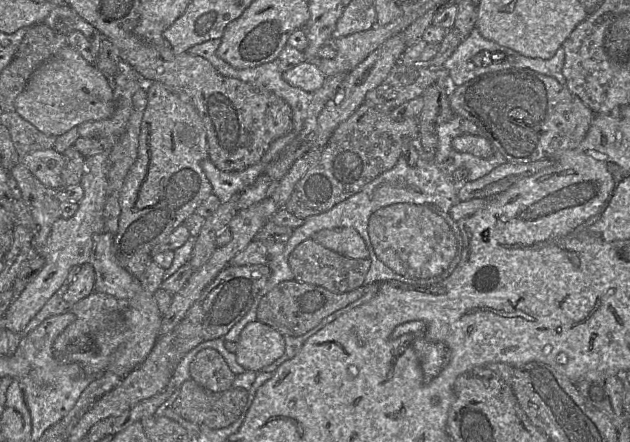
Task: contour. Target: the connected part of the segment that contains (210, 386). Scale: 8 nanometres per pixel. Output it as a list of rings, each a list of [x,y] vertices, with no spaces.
[[[211,348],[197,353],[190,364],[189,373],[193,381],[212,392],[222,392],[232,388],[236,377],[224,357]]]

